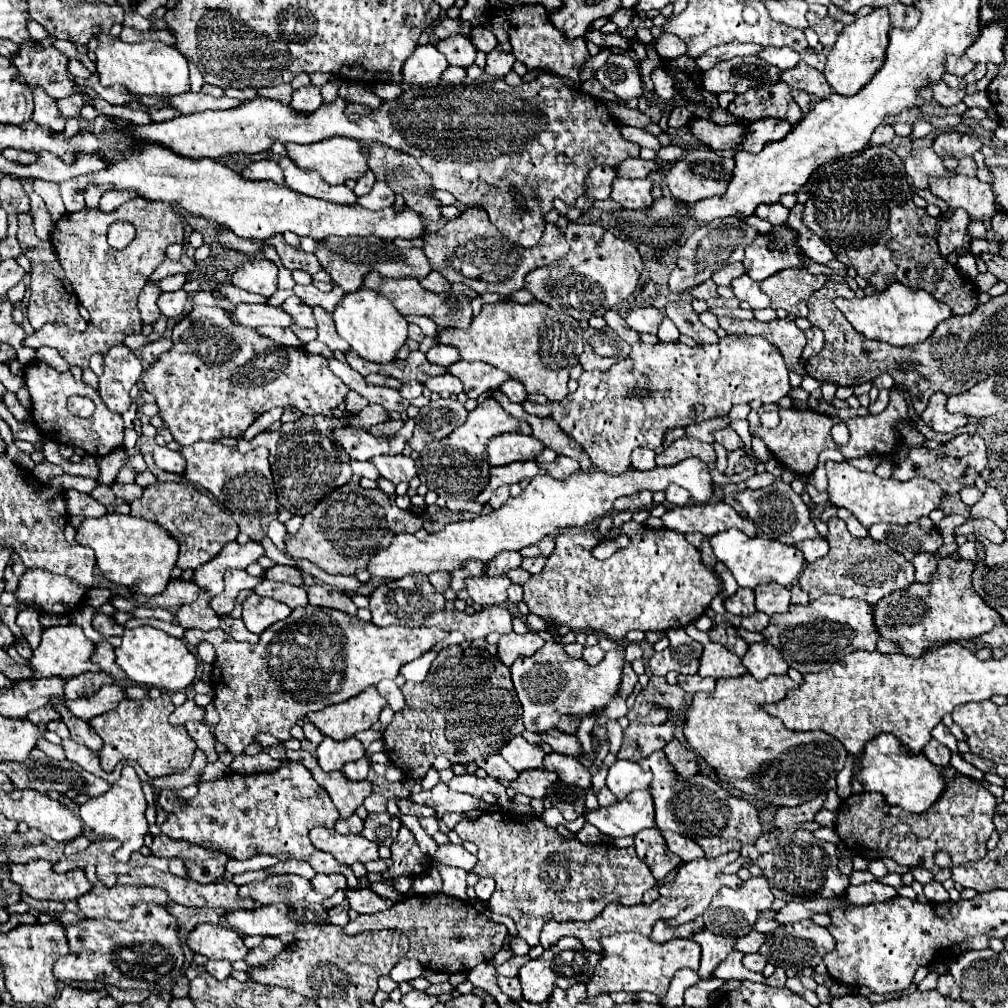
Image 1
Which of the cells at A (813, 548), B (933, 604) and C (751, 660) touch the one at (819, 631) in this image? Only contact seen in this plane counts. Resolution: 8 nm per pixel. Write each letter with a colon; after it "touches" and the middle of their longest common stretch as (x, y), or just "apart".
A: apart
B: touches (875, 623)
C: touches (780, 653)

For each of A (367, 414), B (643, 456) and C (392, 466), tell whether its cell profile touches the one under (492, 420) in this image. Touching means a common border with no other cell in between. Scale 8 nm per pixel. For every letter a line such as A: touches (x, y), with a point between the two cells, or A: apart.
A: apart
B: apart
C: touches (416, 468)

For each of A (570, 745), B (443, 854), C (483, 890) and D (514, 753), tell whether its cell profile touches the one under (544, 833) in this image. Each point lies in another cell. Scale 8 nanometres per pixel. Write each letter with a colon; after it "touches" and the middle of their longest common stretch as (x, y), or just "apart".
A: apart
B: touches (476, 863)
C: touches (494, 888)
D: apart

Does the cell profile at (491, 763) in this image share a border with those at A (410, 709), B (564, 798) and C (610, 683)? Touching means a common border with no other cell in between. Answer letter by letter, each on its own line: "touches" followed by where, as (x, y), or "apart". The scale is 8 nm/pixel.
A: touches (487, 756)
B: apart
C: apart

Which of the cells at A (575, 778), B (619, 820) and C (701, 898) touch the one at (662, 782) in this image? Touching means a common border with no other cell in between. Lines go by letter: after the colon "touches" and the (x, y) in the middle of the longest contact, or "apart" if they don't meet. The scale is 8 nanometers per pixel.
A: apart
B: touches (654, 806)
C: touches (721, 853)

